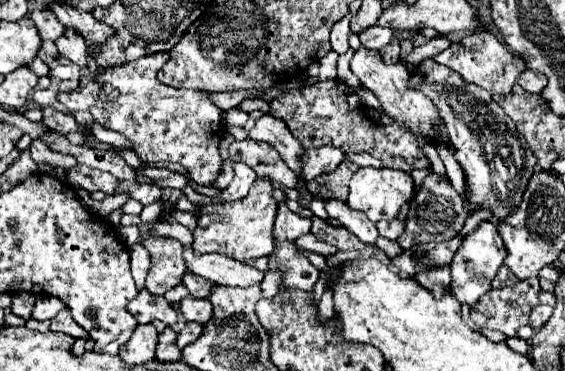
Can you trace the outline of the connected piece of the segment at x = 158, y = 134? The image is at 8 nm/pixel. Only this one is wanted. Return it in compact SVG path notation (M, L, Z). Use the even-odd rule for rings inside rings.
M167 51L153 53L137 59L135 63L111 67L99 75L81 77L79 87L75 91L59 93L57 99L71 113L79 109L89 111L93 115L93 121L101 123L111 131L121 133L133 143L131 149L141 161L181 163L197 185L211 187L223 167L223 159L219 155L219 141L225 133L223 109L211 101L209 93L181 93L179 89L163 85L157 79L157 71L165 65L167 55ZM105 81L119 91L117 99L99 97L99 87L103 87Z

